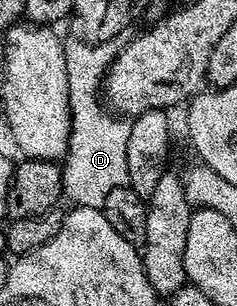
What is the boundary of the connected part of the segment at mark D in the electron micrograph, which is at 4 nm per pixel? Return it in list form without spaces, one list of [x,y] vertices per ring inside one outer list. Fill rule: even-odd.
[[[124,26],[117,31],[114,38],[101,44],[94,44],[83,38],[64,40],[68,101],[72,110],[68,154],[62,161],[64,196],[72,199],[71,203],[77,208],[103,209],[110,190],[118,190],[128,183],[129,125],[106,111],[102,103],[102,87],[114,58],[118,58],[118,54],[131,42],[133,35],[133,29]]]

